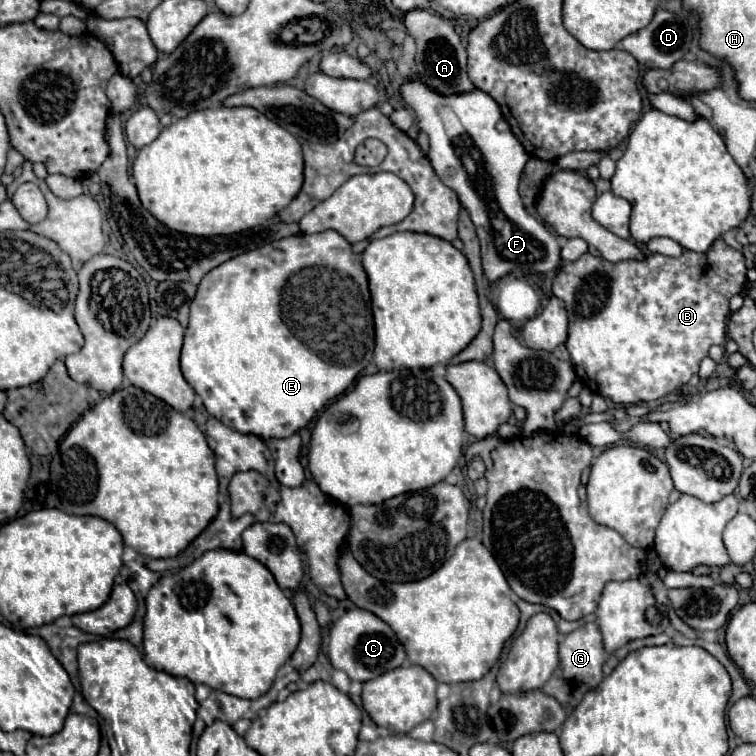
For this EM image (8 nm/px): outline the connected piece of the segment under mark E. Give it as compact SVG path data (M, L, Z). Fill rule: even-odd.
M321 231L315 235L301 233L271 245L237 255L201 279L197 295L191 301L189 327L181 351L183 375L203 399L209 415L239 433L251 433L263 439L291 437L303 429L329 401L334 401L353 386L362 370L357 361L363 361L375 343L371 299L369 307L351 307L353 301L349 301L353 299L351 281L355 281L355 289L369 287L361 255L355 255L353 249L349 255L351 243L347 239L337 231ZM267 251L281 255L283 261L279 263L275 257L265 255Z

